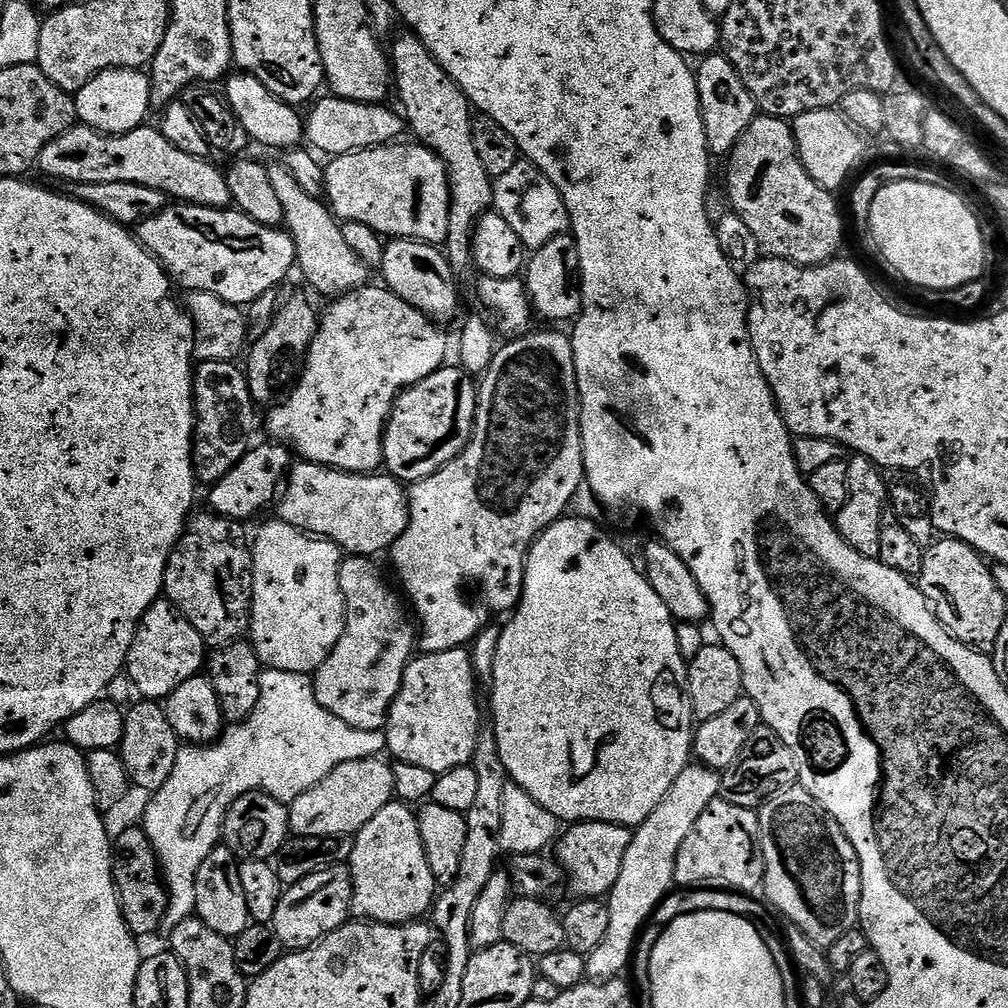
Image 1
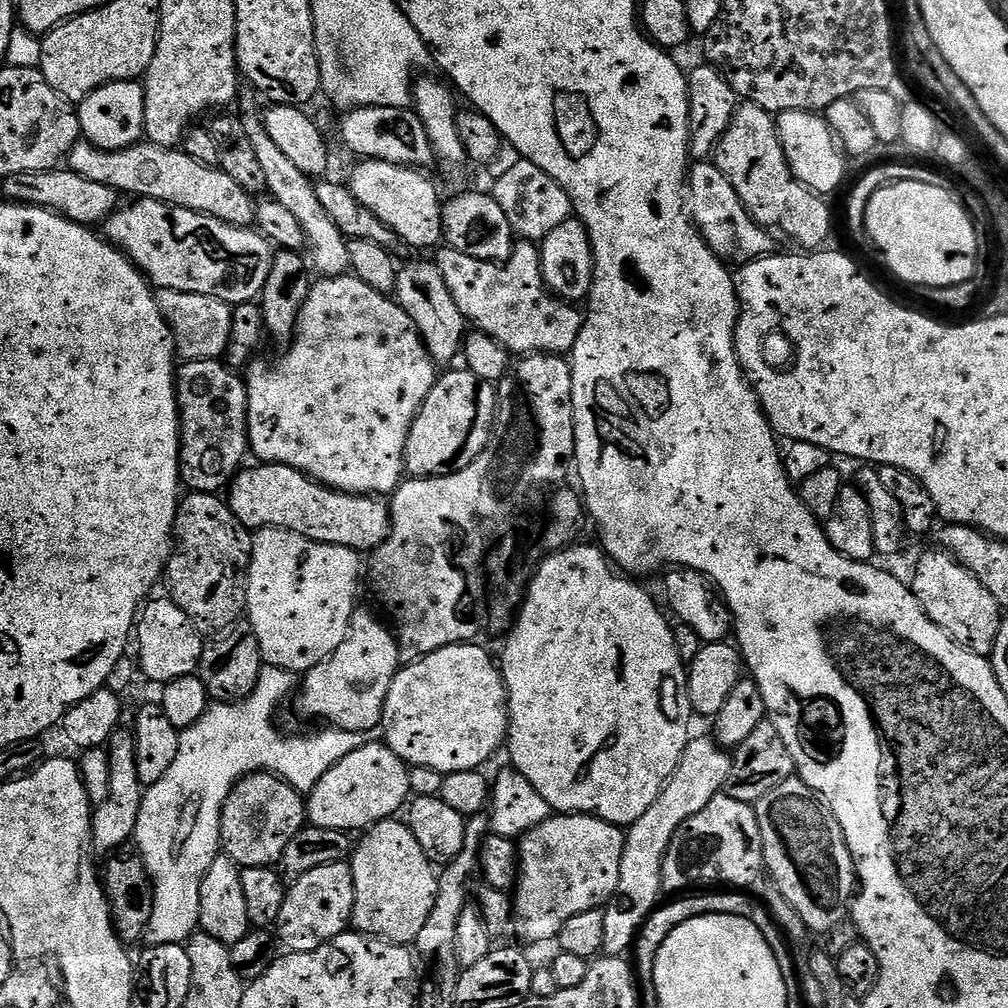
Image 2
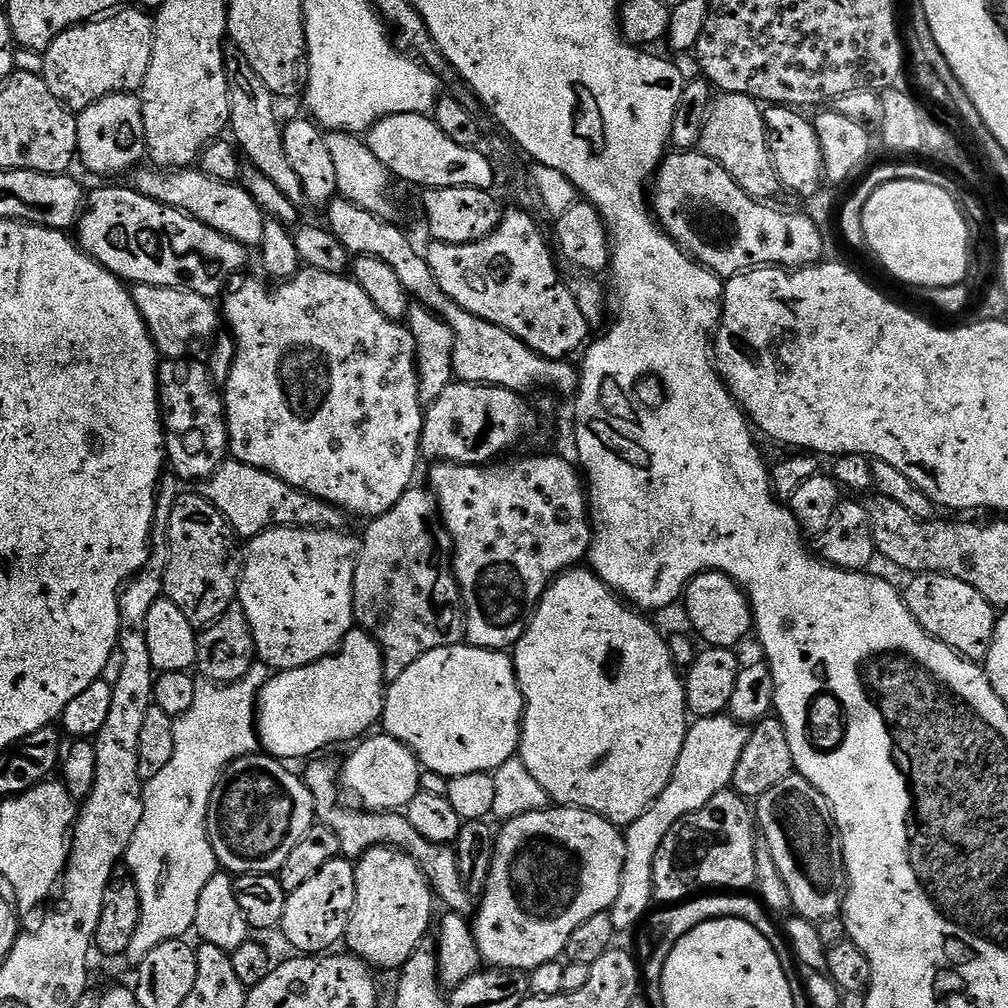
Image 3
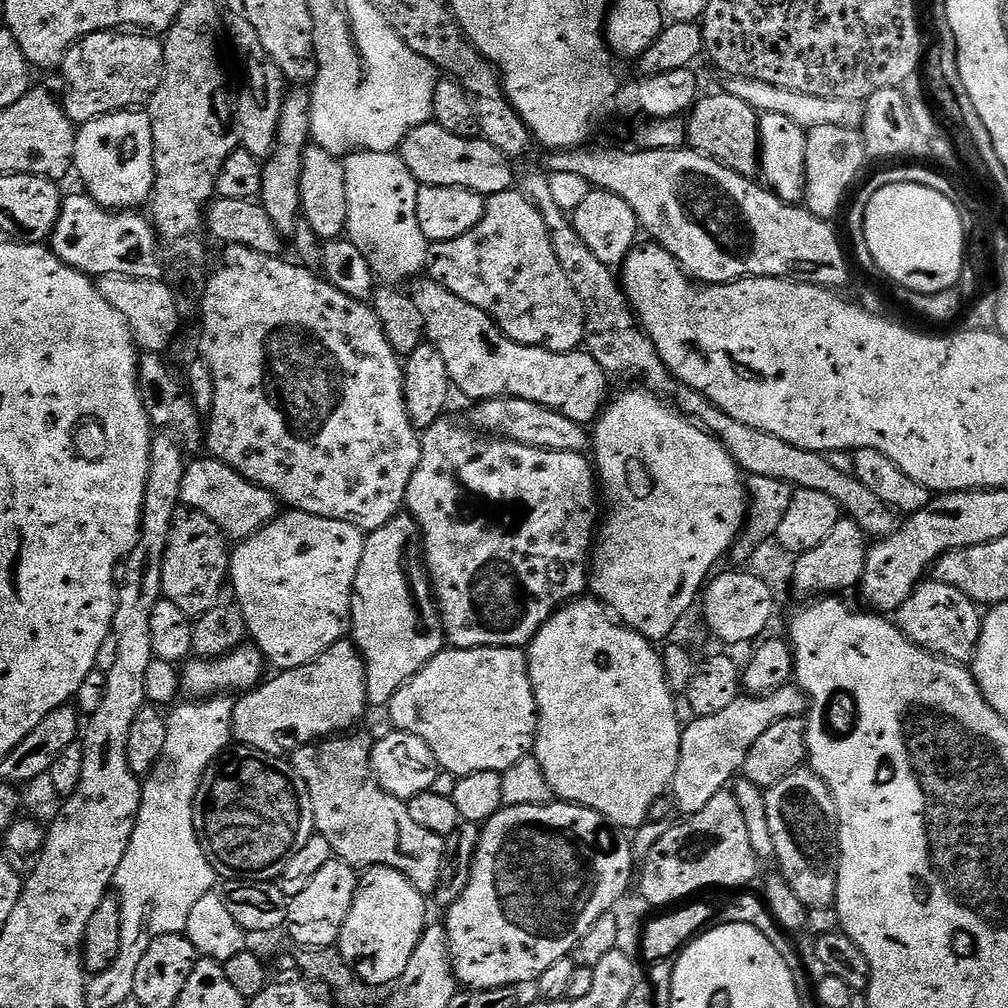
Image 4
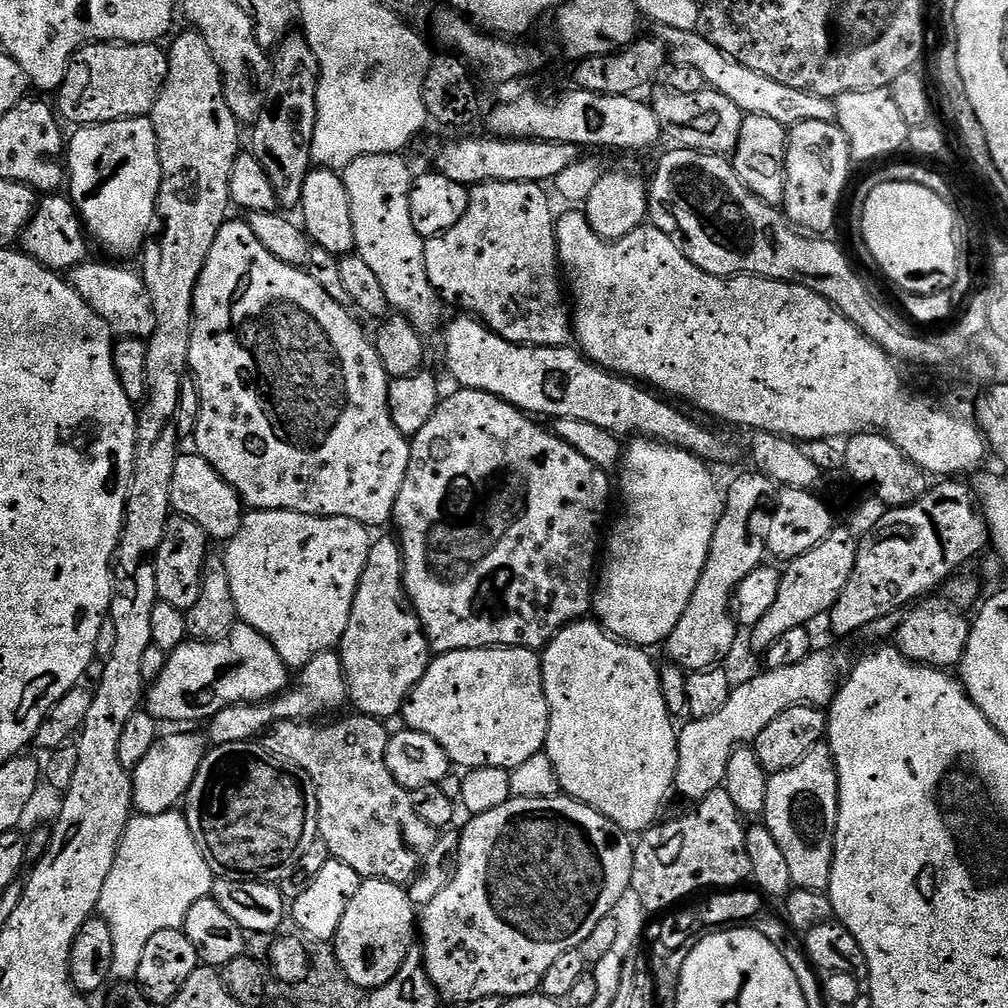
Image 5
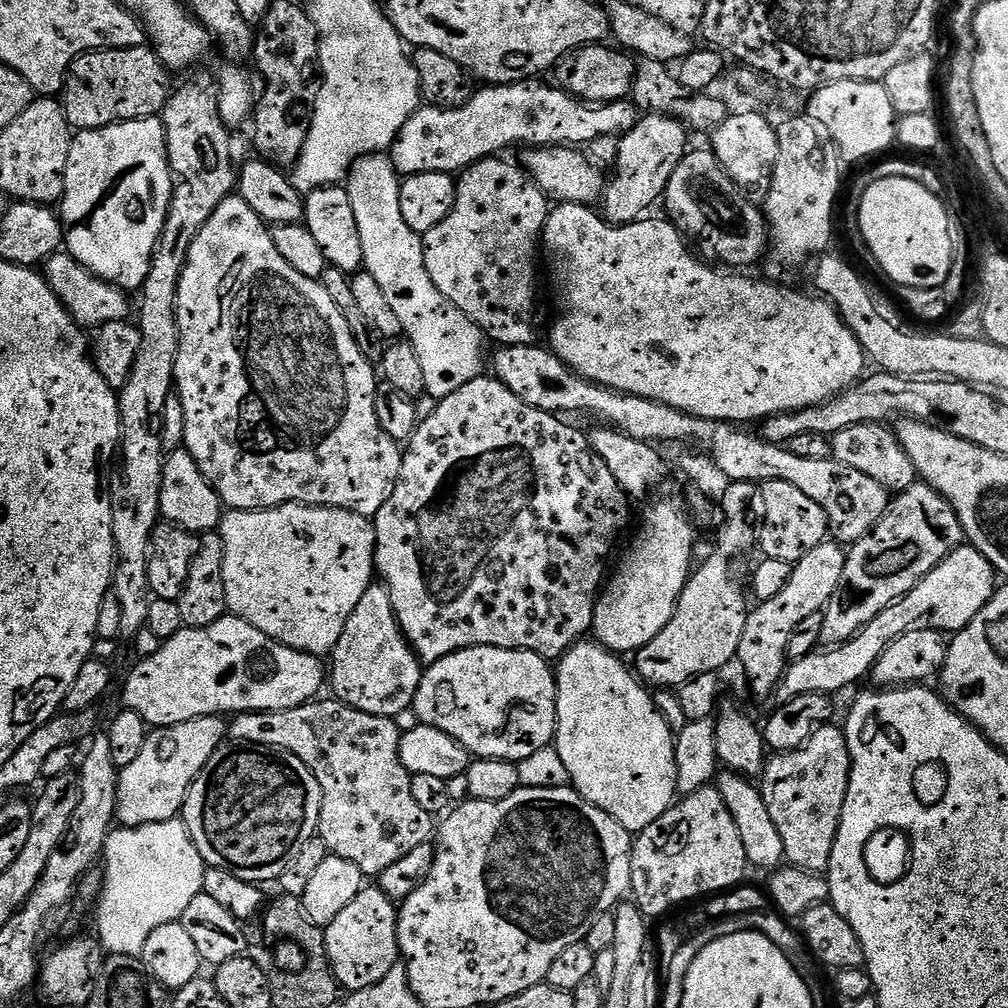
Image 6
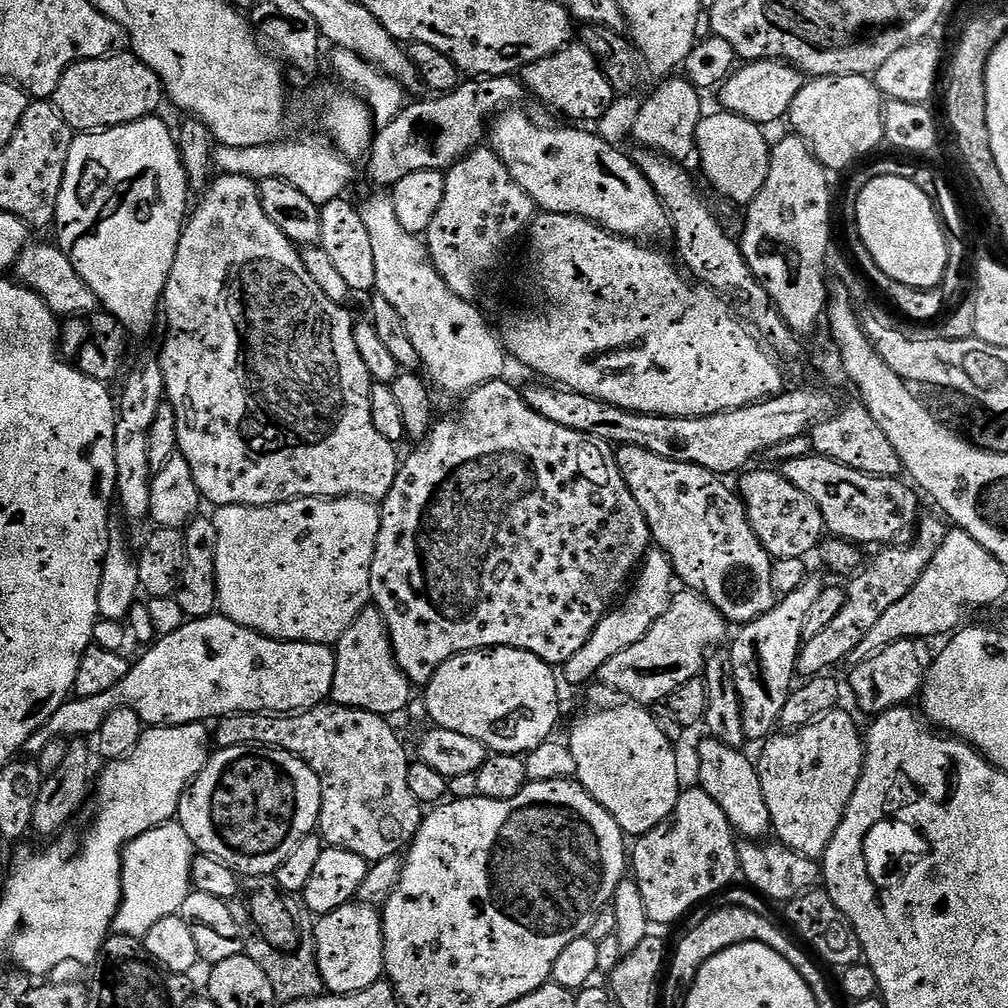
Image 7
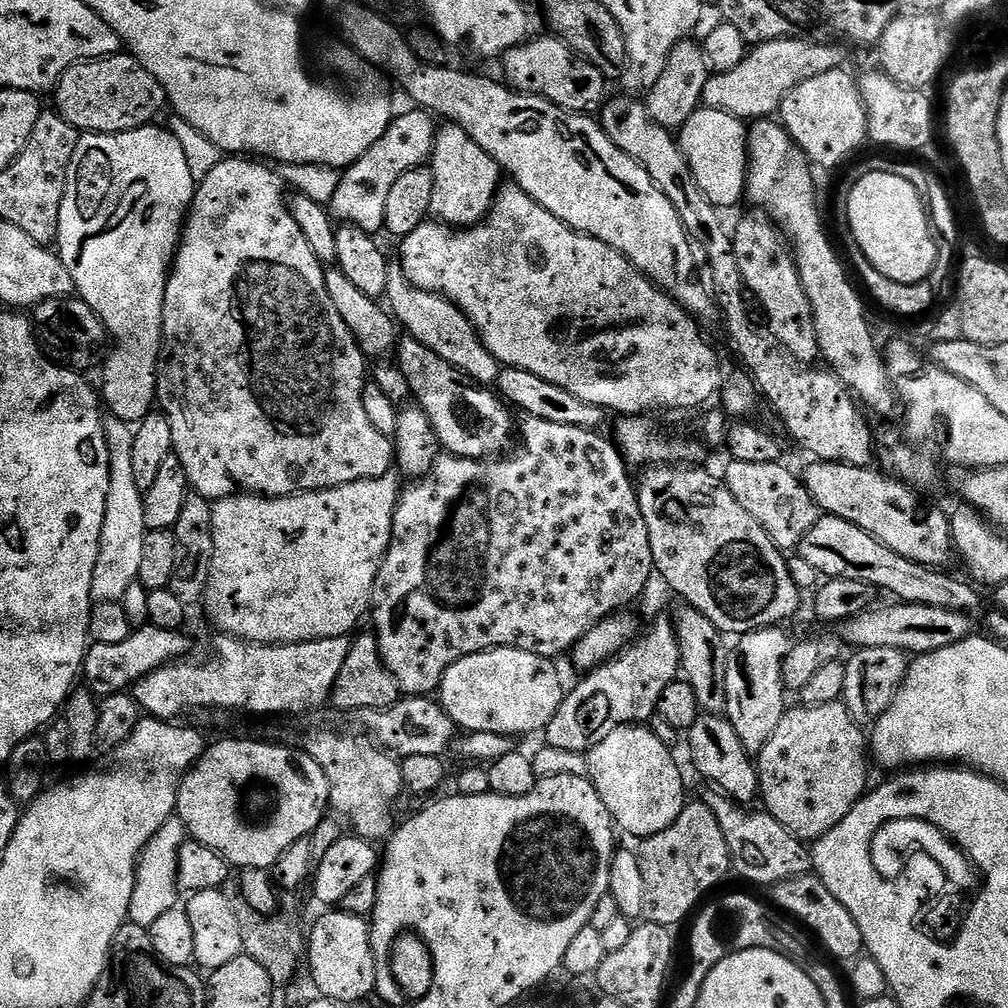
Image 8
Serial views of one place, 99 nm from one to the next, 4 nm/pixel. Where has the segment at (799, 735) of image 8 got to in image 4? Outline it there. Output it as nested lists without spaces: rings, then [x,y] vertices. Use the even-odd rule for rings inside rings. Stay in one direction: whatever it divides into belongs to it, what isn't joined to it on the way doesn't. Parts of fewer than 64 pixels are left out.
[[[797,770],[782,778],[782,782],[764,793],[766,818],[770,818],[770,834],[774,834],[775,863],[780,864],[779,875],[798,894],[805,908],[826,908],[836,899],[838,862],[840,861],[840,827],[836,817],[834,798],[820,775],[811,770]]]

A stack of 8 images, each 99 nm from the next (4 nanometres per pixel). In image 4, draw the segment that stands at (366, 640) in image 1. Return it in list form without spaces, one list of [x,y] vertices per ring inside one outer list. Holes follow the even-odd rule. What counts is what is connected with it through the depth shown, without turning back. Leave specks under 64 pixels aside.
[[[345,638],[330,646],[330,650],[323,652],[311,664],[283,669],[273,680],[265,679],[259,686],[243,693],[235,701],[232,735],[238,738],[241,745],[257,748],[271,756],[283,757],[304,744],[355,729],[352,727],[363,718],[364,711],[369,711],[369,708],[364,659],[351,639]]]

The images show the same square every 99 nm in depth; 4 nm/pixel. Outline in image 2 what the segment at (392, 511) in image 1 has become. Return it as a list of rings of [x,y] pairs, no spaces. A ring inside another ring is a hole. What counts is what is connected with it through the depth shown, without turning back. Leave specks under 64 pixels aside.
[[[263,462],[255,466],[241,467],[226,489],[232,516],[249,530],[281,528],[314,542],[353,548],[361,554],[371,553],[388,536],[392,513],[387,499],[336,492],[290,466]]]

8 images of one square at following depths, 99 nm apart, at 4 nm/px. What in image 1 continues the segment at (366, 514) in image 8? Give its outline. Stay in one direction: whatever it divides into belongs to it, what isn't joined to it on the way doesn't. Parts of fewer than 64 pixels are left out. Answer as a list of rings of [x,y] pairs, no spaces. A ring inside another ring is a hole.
[[[271,518],[256,532],[252,549],[250,643],[261,665],[287,672],[315,673],[338,646],[346,623],[340,589],[342,553],[337,544],[309,536]]]

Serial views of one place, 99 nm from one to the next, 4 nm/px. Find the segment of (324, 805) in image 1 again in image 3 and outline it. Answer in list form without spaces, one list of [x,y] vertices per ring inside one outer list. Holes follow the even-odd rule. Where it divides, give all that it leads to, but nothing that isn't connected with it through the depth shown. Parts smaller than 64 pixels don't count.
[[[387,734],[376,735],[361,739],[355,745],[357,748],[349,754],[348,761],[342,764],[343,787],[345,784],[361,800],[359,803],[373,812],[407,809],[410,798],[414,798],[414,794],[422,790],[422,765],[416,755],[402,742]]]

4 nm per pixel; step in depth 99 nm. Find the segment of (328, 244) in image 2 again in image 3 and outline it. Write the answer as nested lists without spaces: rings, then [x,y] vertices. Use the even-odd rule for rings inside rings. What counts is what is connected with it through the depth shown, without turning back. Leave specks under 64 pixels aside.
[[[247,78],[240,85],[230,91],[232,103],[232,119],[230,121],[230,136],[237,149],[242,153],[247,163],[254,165],[290,202],[297,206],[305,203],[304,191],[302,190],[302,178],[298,178],[294,166],[290,166],[290,158],[286,158],[286,146],[284,145],[284,133],[282,120],[276,117],[276,104],[271,90],[261,80]],[[276,103],[276,104],[275,104]],[[232,132],[232,133],[231,133]]]

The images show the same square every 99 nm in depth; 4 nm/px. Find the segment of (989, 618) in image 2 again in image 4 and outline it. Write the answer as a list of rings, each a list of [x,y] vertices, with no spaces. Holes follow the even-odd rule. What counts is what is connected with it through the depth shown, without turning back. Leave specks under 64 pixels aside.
[[[928,578],[917,584],[910,598],[902,602],[894,614],[894,623],[911,644],[951,660],[953,664],[967,665],[976,654],[982,612],[970,597],[962,594],[962,590]]]

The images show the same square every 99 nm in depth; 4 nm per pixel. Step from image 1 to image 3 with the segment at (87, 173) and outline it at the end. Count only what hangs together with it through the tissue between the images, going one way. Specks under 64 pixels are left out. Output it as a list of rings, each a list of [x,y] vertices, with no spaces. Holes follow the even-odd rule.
[[[140,166],[131,173],[130,184],[146,198],[159,204],[165,204],[193,216],[198,222],[210,226],[226,238],[238,242],[249,250],[259,249],[262,242],[262,230],[266,213],[246,194],[239,183],[227,184],[210,178],[199,170],[168,170],[164,171],[155,166]]]

